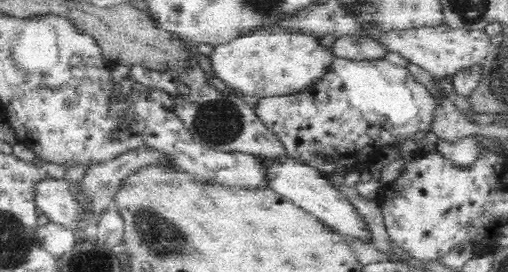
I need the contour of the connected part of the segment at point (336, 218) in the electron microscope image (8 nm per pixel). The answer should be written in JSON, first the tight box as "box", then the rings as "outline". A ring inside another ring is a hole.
{"box":[263,159,373,243],"outline":[[[263,159],[270,167],[270,183],[266,187],[289,198],[295,205],[302,207],[305,211],[315,215],[330,228],[337,229],[341,235],[349,235],[353,239],[359,239],[363,243],[373,241],[373,231],[369,229],[365,217],[357,211],[357,207],[350,203],[345,195],[329,183],[329,179],[322,175],[316,167],[305,165],[301,160],[285,159],[285,161],[272,161]]]}

